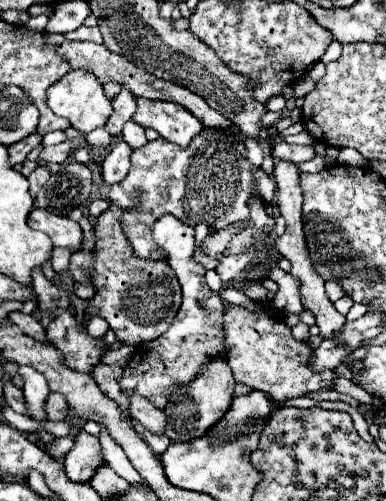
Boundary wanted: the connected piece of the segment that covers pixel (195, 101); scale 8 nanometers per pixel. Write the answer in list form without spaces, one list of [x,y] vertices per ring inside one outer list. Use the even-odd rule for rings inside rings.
[[[45,34],[45,40],[49,40],[49,44],[55,46],[57,54],[63,56],[63,58],[71,64],[73,70],[75,70],[75,68],[83,68],[83,70],[87,70],[87,72],[93,72],[101,84],[117,82],[117,84],[121,84],[123,88],[127,88],[129,92],[133,92],[135,96],[143,96],[143,98],[151,98],[151,100],[177,102],[179,106],[183,106],[185,110],[189,110],[203,126],[217,126],[217,128],[225,128],[225,130],[229,130],[229,132],[239,132],[237,126],[235,126],[231,120],[225,120],[225,116],[221,116],[217,110],[209,108],[207,102],[205,102],[201,96],[193,94],[191,90],[187,90],[187,88],[183,88],[183,86],[179,86],[179,84],[175,84],[175,82],[167,82],[167,80],[161,80],[161,78],[157,78],[157,76],[151,76],[149,72],[145,72],[143,68],[133,66],[127,58],[123,58],[123,56],[111,52],[111,50],[109,50],[107,46],[103,46],[103,44],[95,44],[95,42],[71,42],[71,40],[67,40],[63,34]]]

